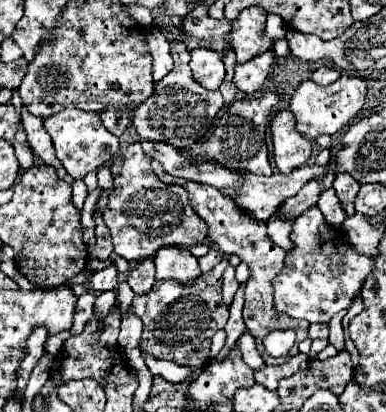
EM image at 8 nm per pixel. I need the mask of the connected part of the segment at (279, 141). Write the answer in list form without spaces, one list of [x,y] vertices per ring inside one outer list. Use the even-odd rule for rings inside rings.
[[[283,109],[273,117],[271,131],[275,147],[275,165],[281,173],[291,173],[293,169],[307,163],[313,151],[313,143],[295,129],[295,119],[289,109]]]

